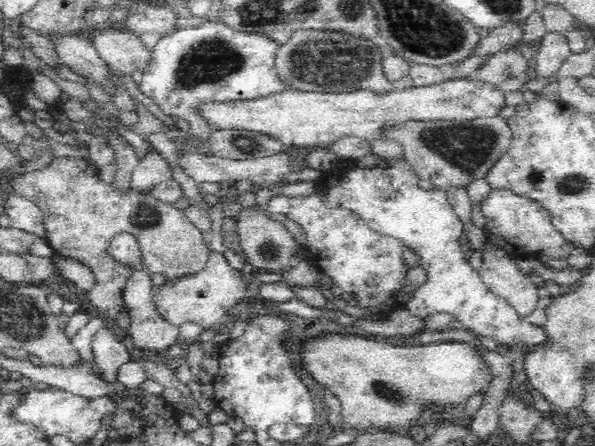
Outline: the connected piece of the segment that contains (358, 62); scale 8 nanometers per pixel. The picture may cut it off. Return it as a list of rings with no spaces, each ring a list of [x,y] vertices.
[[[305,29],[297,31],[291,40],[280,45],[275,56],[278,74],[288,82],[288,90],[301,92],[356,92],[372,91],[387,95],[401,85],[392,82],[383,69],[383,55],[378,39],[349,35],[335,29]]]

